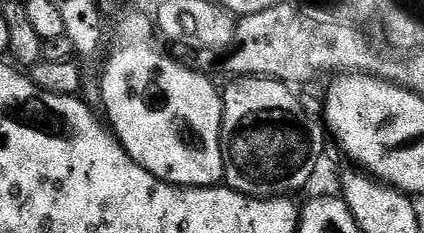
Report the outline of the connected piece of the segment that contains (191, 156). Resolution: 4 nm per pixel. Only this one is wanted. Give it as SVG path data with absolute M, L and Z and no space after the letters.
M116 52L108 60L104 68L104 81L100 84L100 94L104 98L104 106L108 110L107 121L115 132L120 144L135 158L147 172L154 174L160 180L167 180L170 184L179 184L186 188L210 188L221 183L224 176L224 164L226 168L226 144L224 131L224 97L221 89L215 88L206 77L160 52L136 52L131 56L128 52Z

